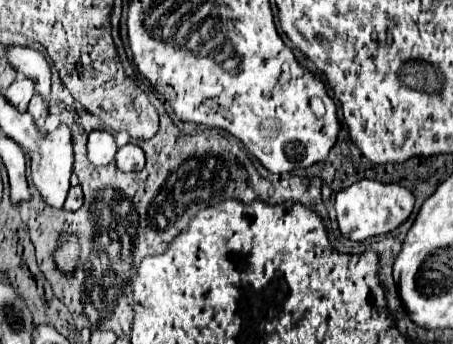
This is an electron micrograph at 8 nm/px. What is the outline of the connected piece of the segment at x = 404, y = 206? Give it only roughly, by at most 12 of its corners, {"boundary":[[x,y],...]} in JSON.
{"boundary":[[361,179],[337,191],[343,237],[393,231],[415,197],[395,183]]}

